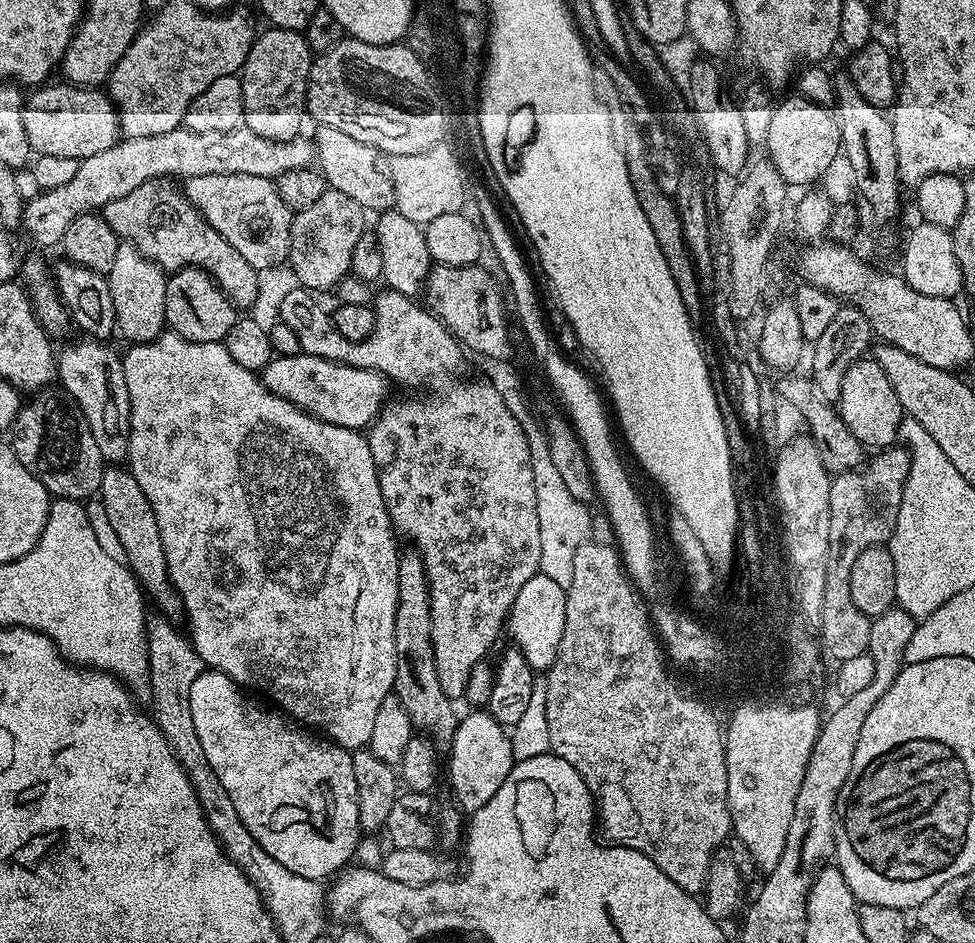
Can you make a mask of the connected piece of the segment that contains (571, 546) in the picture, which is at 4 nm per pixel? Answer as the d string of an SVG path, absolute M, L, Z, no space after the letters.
M547 443L532 444L532 469L534 470L534 495L538 498L538 530L542 530L542 558L539 575L558 582L565 590L574 575L574 554L578 546L589 543L592 532L592 516L589 505L578 502L570 489L562 482L554 462L550 462Z

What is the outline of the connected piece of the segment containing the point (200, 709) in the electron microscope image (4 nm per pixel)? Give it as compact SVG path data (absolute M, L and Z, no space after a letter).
M206 670L194 678L194 686L190 686L190 711L202 750L206 750L206 758L210 766L214 766L214 774L218 774L218 782L222 782L226 794L230 794L238 818L242 818L246 830L254 834L258 846L262 846L270 858L282 862L286 870L294 870L294 874L302 874L302 878L327 881L327 876L335 877L355 857L362 839L352 752L334 746L327 738L315 740L307 736L312 734L293 726L279 711L263 708L247 695L251 696L241 685L215 670Z

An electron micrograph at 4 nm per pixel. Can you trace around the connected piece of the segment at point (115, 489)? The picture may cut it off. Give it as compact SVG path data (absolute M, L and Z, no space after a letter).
M124 466L105 467L98 499L106 506L106 514L110 518L113 530L122 541L124 560L132 570L147 599L156 603L155 611L169 618L184 616L184 603L176 593L166 564L166 550L162 547L162 533L158 530L158 522L154 519L154 510L150 507L150 498L142 494L142 486L138 486L138 478Z

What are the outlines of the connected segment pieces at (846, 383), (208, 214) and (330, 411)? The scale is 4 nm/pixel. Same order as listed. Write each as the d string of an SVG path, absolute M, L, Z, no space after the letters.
M871 358L855 360L846 370L842 378L842 390L838 401L838 411L842 422L858 438L868 450L887 450L897 443L900 435L902 409L898 402L898 394L894 394L894 386L890 386L890 378Z
M202 174L187 177L183 181L182 191L197 210L204 215L206 222L256 268L264 274L267 268L276 268L287 261L292 233L292 209L282 202L275 183L266 177L253 174Z
M302 351L297 356L273 358L262 369L262 379L269 390L278 394L278 398L286 398L286 402L297 404L314 418L343 428L367 429L389 399L390 384L382 373L339 364L330 358L311 356Z

